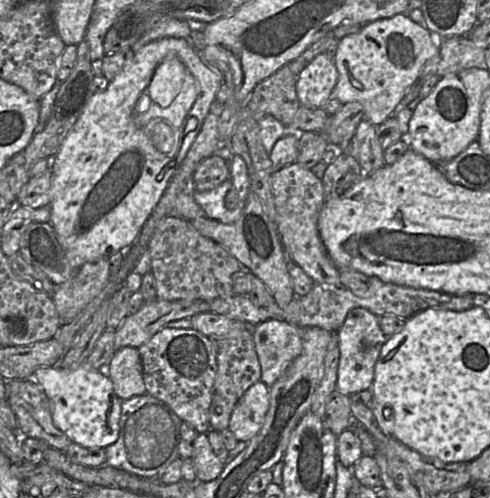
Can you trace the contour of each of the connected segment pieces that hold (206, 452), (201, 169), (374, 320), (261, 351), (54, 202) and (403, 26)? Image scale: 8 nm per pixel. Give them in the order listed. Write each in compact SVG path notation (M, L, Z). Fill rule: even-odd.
M200 433L192 441L192 460L197 479L208 482L216 479L222 472L225 463L217 458L212 450L206 433Z
M212 154L196 167L190 183L191 191L208 191L230 179L228 162L219 155Z
M363 307L351 309L337 333L339 363L335 390L344 395L352 395L363 390L371 390L374 367L379 358L386 336L380 328L379 317Z
M269 319L252 327L261 366L260 381L269 388L302 351L301 329L283 320Z
M165 37L134 52L131 62L109 81L107 89L90 97L58 152L51 159L50 223L72 266L79 269L86 262L99 258L107 259L117 251L125 251L136 241L143 225L163 196L172 175L202 128L205 117L216 101L219 87L219 75L202 61L189 40ZM168 56L178 57L197 81L198 96L188 113L188 118L197 118L197 127L193 131L186 132L183 126L173 127L168 120L152 119L146 126L137 121L137 115L142 116L139 97L148 88L156 67ZM158 122L168 125L174 135L174 145L168 153L162 153L153 144L152 127Z
M396 14L391 18L382 18L367 23L359 32L349 34L339 40L334 58L339 79L331 93L331 98L338 99L342 104L360 102L364 108L364 118L378 126L392 115L408 88L417 79L425 62L438 53L439 47L432 42L430 31L405 14Z

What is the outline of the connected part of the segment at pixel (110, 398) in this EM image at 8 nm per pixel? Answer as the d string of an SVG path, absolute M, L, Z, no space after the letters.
M86 362L76 369L61 366L39 367L33 373L51 403L54 424L72 442L84 447L107 447L117 441L120 431L121 399L116 395L109 376Z

